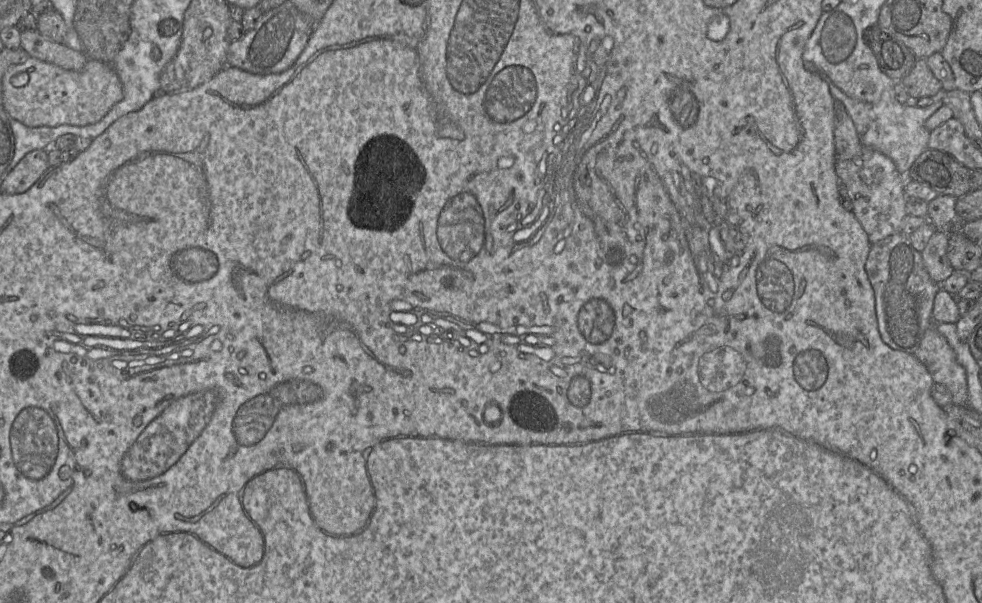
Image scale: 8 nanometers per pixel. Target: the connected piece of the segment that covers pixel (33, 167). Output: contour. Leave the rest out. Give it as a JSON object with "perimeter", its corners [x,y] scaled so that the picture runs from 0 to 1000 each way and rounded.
{"perimeter":[[[48,247],[27,254],[8,290],[1,295],[2,320],[26,318],[49,279]]]}

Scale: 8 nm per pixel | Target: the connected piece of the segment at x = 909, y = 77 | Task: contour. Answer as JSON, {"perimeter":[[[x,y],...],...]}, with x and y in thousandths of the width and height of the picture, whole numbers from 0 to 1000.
{"perimeter":[[[934,98],[929,116],[916,136],[926,159],[932,164],[951,159],[959,148],[958,136],[944,109],[943,98]]]}

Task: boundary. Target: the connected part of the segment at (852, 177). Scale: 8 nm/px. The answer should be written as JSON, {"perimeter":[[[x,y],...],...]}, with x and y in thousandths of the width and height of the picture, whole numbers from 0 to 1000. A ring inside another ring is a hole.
{"perimeter":[[[878,242],[877,259],[865,265],[851,264],[850,284],[855,305],[859,307],[864,315],[869,337],[868,352],[882,385],[887,405],[911,386],[916,386],[918,367],[924,357],[924,325],[921,318],[921,307],[927,295],[924,295],[923,290],[919,290],[904,259],[888,245]]]}

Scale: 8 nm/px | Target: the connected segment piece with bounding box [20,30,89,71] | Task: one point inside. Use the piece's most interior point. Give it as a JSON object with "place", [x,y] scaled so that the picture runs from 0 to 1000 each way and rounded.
{"place":[38,76]}

